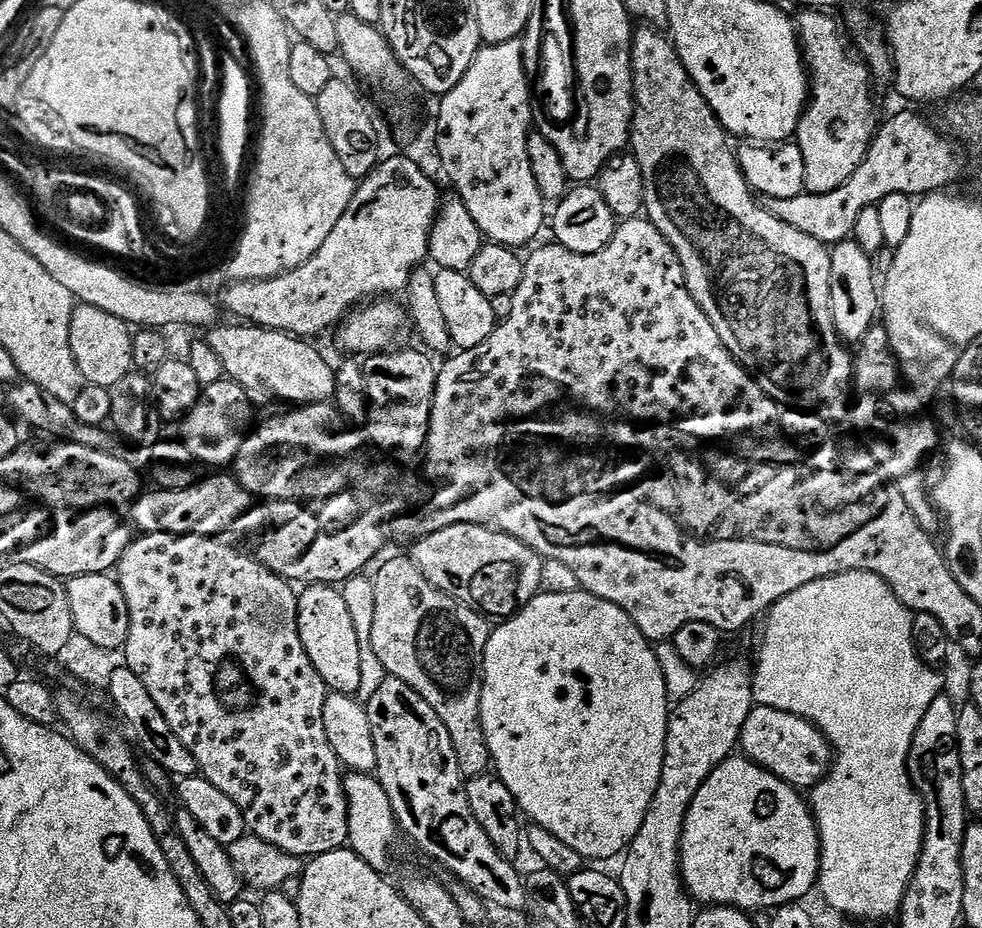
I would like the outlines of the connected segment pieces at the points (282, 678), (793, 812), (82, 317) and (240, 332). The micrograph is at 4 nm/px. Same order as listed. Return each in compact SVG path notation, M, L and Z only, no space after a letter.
M140 534L133 539L126 554L122 554L114 569L114 578L120 584L126 606L130 610L130 634L122 649L126 667L134 670L138 678L142 678L146 690L150 690L150 698L154 698L158 710L162 710L162 718L170 722L170 730L174 730L174 734L178 734L178 739L182 741L182 746L186 746L186 750L194 754L199 775L214 782L214 786L218 786L218 790L227 794L234 806L242 810L244 827L251 835L262 838L262 842L270 842L270 846L278 846L278 850L286 850L286 854L301 858L330 854L348 843L345 773L342 771L340 759L330 746L330 738L326 738L326 722L322 718L330 690L322 682L322 674L314 670L314 662L310 662L306 646L302 646L302 634L298 634L300 597L289 581L271 572L255 555L247 556L246 553L223 544L224 542L214 536L178 534Z
M736 754L731 758L722 761L718 767L712 771L710 778L702 782L694 802L684 819L684 829L680 839L680 874L684 878L684 886L688 890L689 896L700 906L723 906L725 908L739 908L741 910L777 910L786 904L795 904L803 901L803 896L808 891L817 887L820 878L820 831L816 829L816 819L812 816L812 809L809 801L804 800L797 789L792 788L786 782L782 782L772 772L767 772L765 768L760 768L754 761Z
M80 304L73 311L70 322L70 350L74 350L74 362L82 370L85 381L112 389L128 372L133 371L132 337L133 329L123 324L114 314L106 314L89 304Z
M223 322L207 329L206 339L210 346L218 354L222 361L224 374L227 379L236 380L249 390L255 390L261 384L268 392L273 392L280 400L289 400L292 406L306 404L323 404L335 397L336 371L335 367L328 365L328 360L315 348L315 343L307 339L294 336L290 332L275 332L273 328L258 328L249 326L244 322L231 322L224 325Z

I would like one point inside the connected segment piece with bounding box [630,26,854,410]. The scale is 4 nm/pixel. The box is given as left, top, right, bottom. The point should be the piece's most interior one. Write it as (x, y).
(765, 287)

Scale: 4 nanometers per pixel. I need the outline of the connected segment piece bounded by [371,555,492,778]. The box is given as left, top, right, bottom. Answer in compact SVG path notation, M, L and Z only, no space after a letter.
M407 555L386 561L371 579L375 597L371 639L379 662L382 662L389 677L406 682L406 685L420 694L438 717L442 718L442 723L448 729L450 740L454 744L462 776L471 778L487 773L492 764L492 755L486 746L486 734L480 721L480 699L484 685L484 651L490 635L489 621L476 609L467 608L453 596L448 596L434 587L426 578L426 574L422 574L422 570L418 570L416 563Z

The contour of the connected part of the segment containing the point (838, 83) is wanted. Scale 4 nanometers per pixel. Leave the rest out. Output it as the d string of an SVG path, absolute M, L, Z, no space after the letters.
M804 10L798 16L798 39L802 49L803 59L806 61L806 72L810 77L810 95L806 100L806 107L799 126L796 127L796 135L794 143L802 150L802 159L806 161L806 186L804 190L810 194L830 194L830 190L838 190L838 186L842 186L842 182L846 182L846 178L850 178L850 174L854 174L854 170L858 170L858 166L862 162L862 158L866 158L866 150L872 145L872 137L876 134L878 127L878 119L876 120L876 104L872 101L872 88L868 83L873 83L874 77L868 70L868 65L863 59L858 58L855 51L848 49L848 40L844 37L844 32L840 29L840 24L835 20L835 15L829 14L824 10Z

